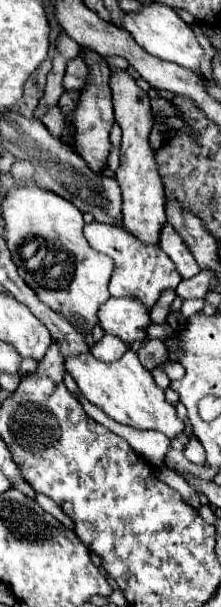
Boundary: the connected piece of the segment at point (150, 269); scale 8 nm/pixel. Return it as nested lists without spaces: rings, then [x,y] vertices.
[[[86,224],[84,226],[84,236],[90,242],[94,250],[100,250],[102,254],[108,254],[114,260],[114,274],[110,280],[110,294],[112,296],[132,296],[138,298],[146,310],[150,310],[156,300],[160,298],[162,290],[175,289],[182,278],[178,274],[174,262],[162,252],[158,244],[150,246],[140,242],[138,238],[126,234],[124,230],[118,230],[116,226],[110,224]]]

